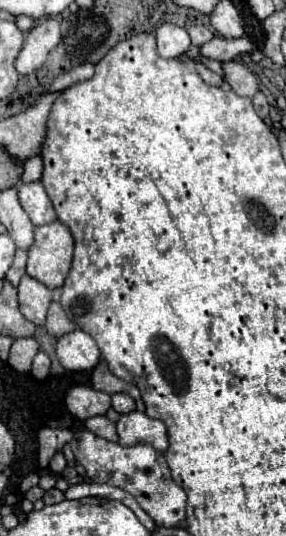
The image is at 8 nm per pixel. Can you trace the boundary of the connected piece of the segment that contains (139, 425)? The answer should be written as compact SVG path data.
M134 410L130 414L122 414L116 426L118 426L120 444L124 444L124 446L146 442L160 452L164 452L168 448L168 434L166 434L164 422L154 420L154 418L146 416L144 412Z

